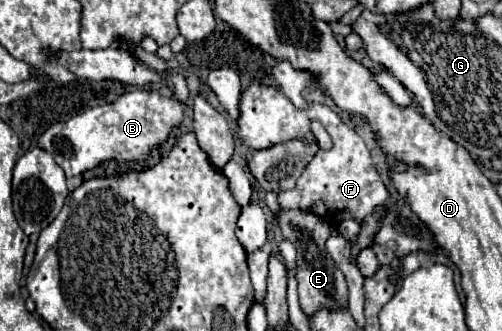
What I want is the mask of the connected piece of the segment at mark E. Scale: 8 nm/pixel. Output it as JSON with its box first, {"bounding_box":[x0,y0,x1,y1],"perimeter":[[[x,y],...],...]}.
{"bounding_box":[274,211,348,315],"perimeter":[[[278,211],[274,213],[280,233],[286,241],[296,245],[298,257],[296,257],[296,279],[298,279],[298,295],[300,295],[300,307],[306,315],[312,315],[318,307],[346,307],[348,303],[348,287],[344,273],[340,267],[334,263],[330,253],[326,251],[326,239],[332,235],[330,233],[330,223],[320,219],[318,215],[306,213],[306,211]]]}

